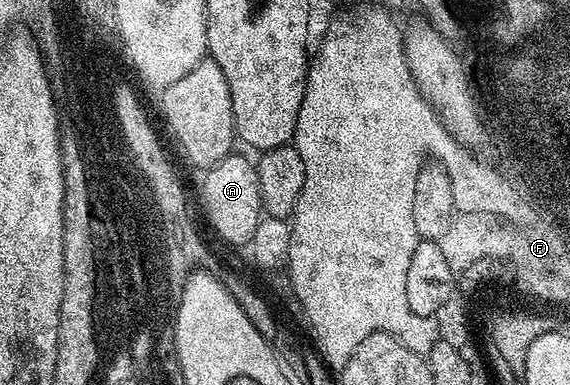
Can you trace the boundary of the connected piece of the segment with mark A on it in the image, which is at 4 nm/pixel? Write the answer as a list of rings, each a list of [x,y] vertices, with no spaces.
[[[231,154],[209,169],[205,176],[202,204],[206,207],[206,216],[210,219],[215,234],[230,244],[249,245],[256,234],[256,226],[264,215],[257,167],[251,161],[249,164],[244,157]]]

